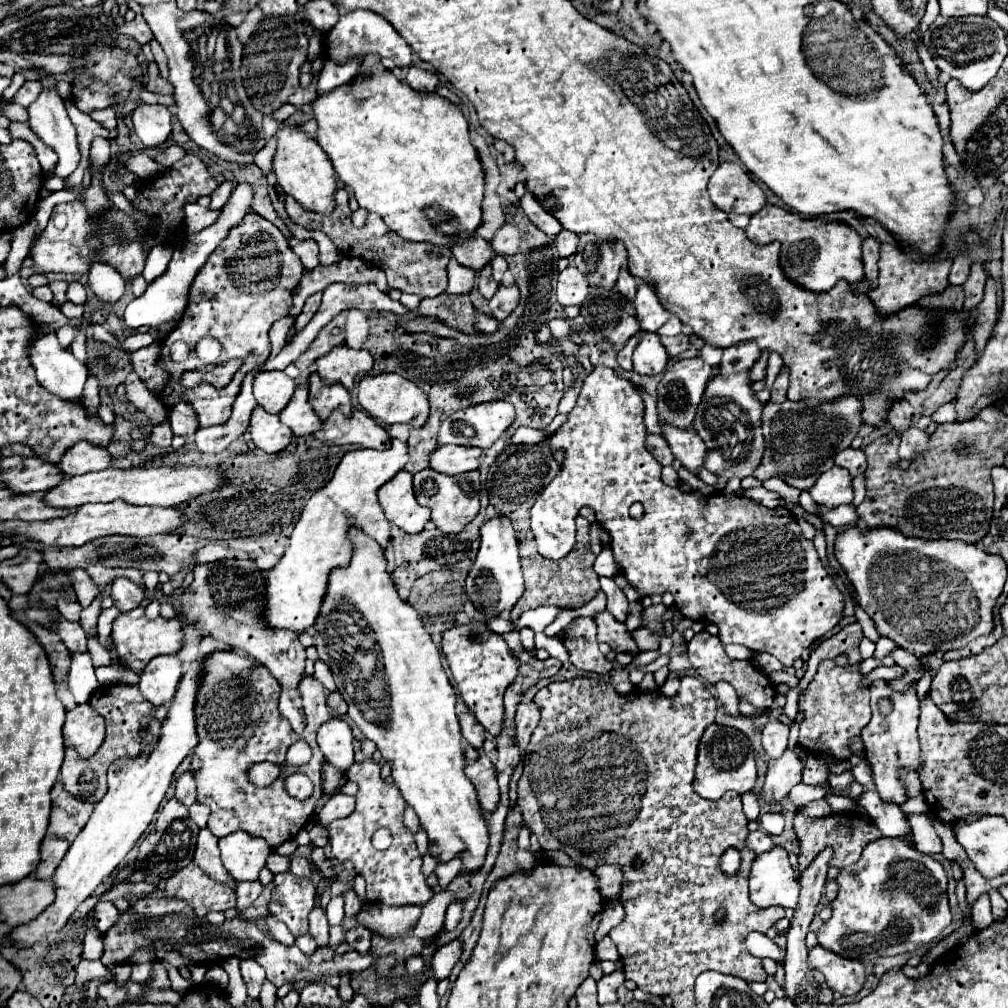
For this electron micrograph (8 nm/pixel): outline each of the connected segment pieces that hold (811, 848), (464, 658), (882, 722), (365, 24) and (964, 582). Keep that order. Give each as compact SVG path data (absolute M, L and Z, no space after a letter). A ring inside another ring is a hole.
M855 810L843 812L843 814L829 814L825 818L807 818L803 814L797 814L793 820L793 830L795 830L799 844L801 844L801 854L799 854L799 868L801 870L805 870L809 866L813 856L817 856L817 852L821 852L823 846L833 846L833 850L835 850L833 852L833 866L845 868L845 866L859 860L861 850L867 842L881 836L881 832L877 832L875 824L869 818L857 814Z
M469 622L461 626L451 626L443 632L441 650L447 656L451 676L459 686L461 698L475 718L489 730L493 736L499 734L503 722L503 692L515 680L519 670L517 656L509 650L505 638L487 628L485 622Z
M875 680L871 684L871 710L873 718L871 722L863 728L861 738L863 738L863 752L865 758L871 766L873 772L873 782L877 786L879 796L885 802L893 804L903 804L907 800L905 788L899 782L899 768L909 768L917 770L921 766L921 760L917 756L917 720L919 720L919 698L915 688L907 688L905 692L895 692L889 684L889 680ZM879 698L891 698L893 702L893 712L889 716L881 716L877 710L877 700Z
M353 10L339 18L339 22L325 34L325 56L337 64L343 64L351 58L365 58L367 54L375 54L379 58L391 58L395 66L407 70L411 66L411 48L409 44L397 34L397 30L375 12L369 10Z
M847 528L845 532L837 534L835 558L843 566L843 570L847 572L851 584L855 586L857 602L871 616L877 632L881 636L891 638L895 644L899 644L901 648L905 648L913 654L933 654L935 652L935 628L993 628L993 606L995 606L999 594L1003 592L1007 570L1005 570L1003 558L987 554L987 552L975 548L973 544L965 544L961 540L917 540L917 538L901 536L901 532L891 530L891 528L871 528L871 530L869 528Z

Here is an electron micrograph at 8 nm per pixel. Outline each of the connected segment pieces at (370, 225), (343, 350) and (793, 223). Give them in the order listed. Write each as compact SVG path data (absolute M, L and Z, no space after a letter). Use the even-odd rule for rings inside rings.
M343 188L337 190L333 212L321 214L321 212L305 210L301 204L297 204L293 200L293 196L285 196L285 210L295 224L299 224L307 230L311 228L311 230L321 230L323 234L327 234L331 238L331 242L335 244L335 248L343 256L357 256L365 262L371 262L371 264L383 268L387 274L389 288L397 288L403 293L417 294L421 298L433 298L433 296L439 296L441 292L445 292L445 284L447 284L445 268L449 262L449 248L401 240L395 232L387 230L387 226L383 224L383 220L377 214L367 214L365 226L357 228L351 222L351 208L349 208L347 198L349 198L347 190L343 190Z
M339 344L331 348L325 356L315 360L317 374L325 384L341 382L347 390L351 390L355 376L359 372L369 372L373 368L373 356L367 350L353 350L347 344Z
M765 204L757 214L751 216L745 228L747 238L757 245L774 241L781 242L781 266L791 280L797 284L825 292L837 284L837 280L847 280L857 284L863 278L861 264L861 236L845 222L819 222L811 218L801 218L799 214L787 212L785 208Z

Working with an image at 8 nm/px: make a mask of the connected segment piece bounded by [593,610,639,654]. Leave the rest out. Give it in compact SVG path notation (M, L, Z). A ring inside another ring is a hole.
M607 610L603 612L597 612L593 616L595 624L597 624L597 640L599 642L607 642L613 652L639 652L637 644L633 642L631 634L627 632L625 624L615 620Z

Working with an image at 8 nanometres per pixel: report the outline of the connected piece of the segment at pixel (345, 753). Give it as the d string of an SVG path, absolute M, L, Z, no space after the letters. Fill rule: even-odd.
M341 718L327 720L317 732L317 744L325 754L325 760L339 770L349 770L354 763L353 740L349 724Z

